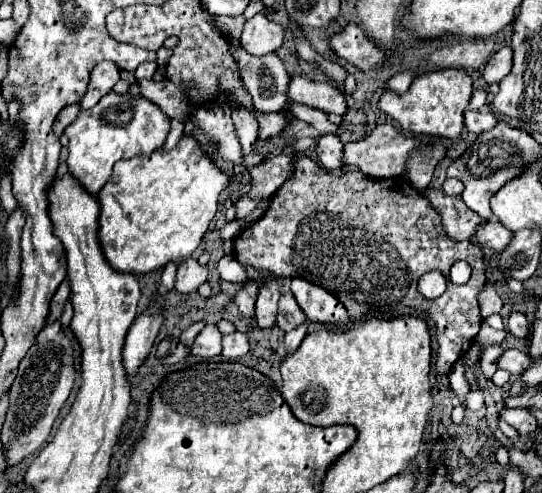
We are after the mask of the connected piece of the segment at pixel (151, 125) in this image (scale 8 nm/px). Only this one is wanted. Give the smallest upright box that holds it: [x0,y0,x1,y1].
[65,92,169,196]

